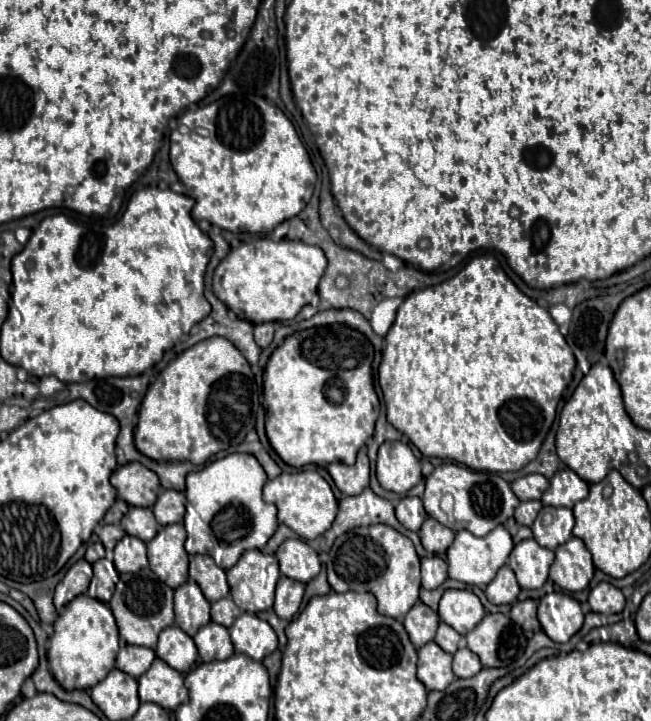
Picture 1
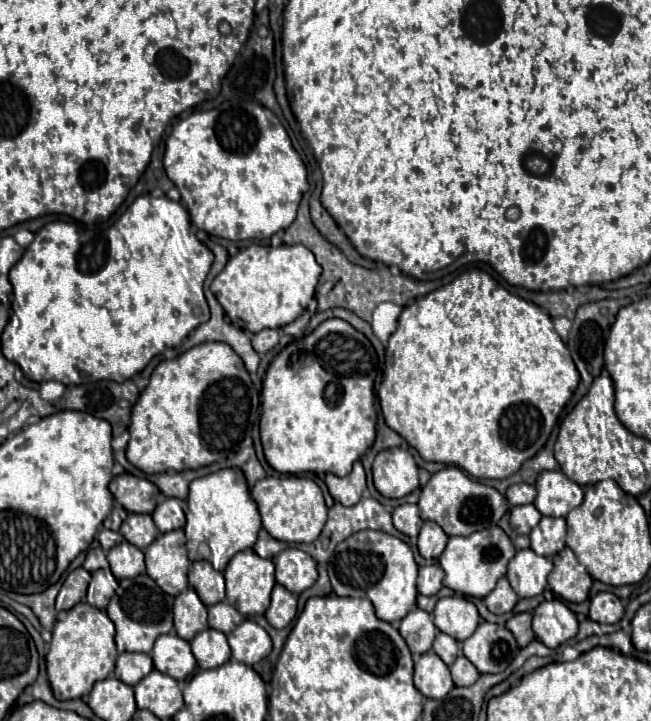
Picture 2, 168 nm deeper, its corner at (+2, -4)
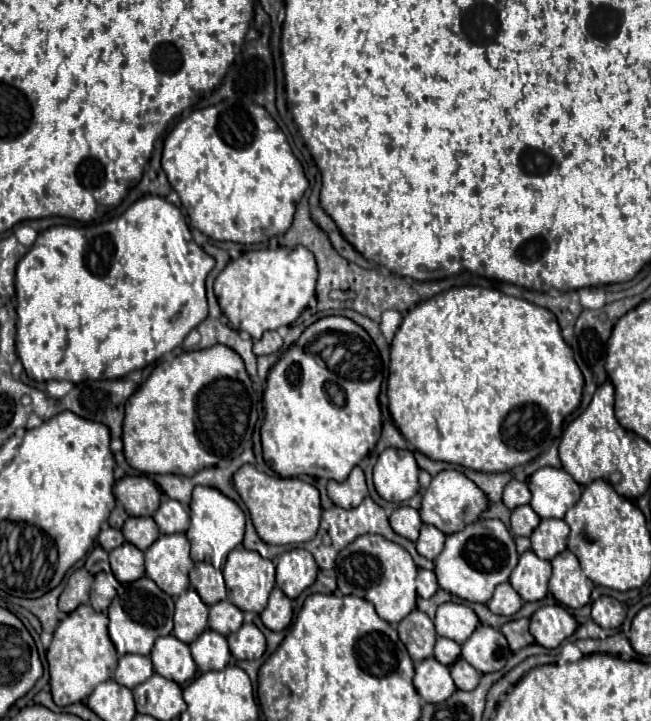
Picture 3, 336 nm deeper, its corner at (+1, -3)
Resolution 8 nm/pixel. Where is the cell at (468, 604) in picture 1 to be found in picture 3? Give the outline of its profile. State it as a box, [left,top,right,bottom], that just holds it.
[434,602,480,644]

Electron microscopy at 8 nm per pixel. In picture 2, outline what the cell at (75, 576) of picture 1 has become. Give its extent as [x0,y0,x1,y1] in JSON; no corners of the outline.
[55,567,91,611]

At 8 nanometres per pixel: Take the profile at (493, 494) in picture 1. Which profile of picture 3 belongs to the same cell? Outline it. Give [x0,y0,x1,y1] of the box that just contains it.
[420,470,488,534]

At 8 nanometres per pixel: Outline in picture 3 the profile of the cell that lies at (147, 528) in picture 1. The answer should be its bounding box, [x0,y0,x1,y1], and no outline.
[122,518,158,550]

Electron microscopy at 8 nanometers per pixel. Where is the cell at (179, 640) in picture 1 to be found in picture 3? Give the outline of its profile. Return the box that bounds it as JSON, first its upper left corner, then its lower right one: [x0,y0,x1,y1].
[150,634,196,684]

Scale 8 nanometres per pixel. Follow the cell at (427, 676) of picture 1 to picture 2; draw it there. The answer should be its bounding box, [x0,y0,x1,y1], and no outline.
[415,653,453,699]

